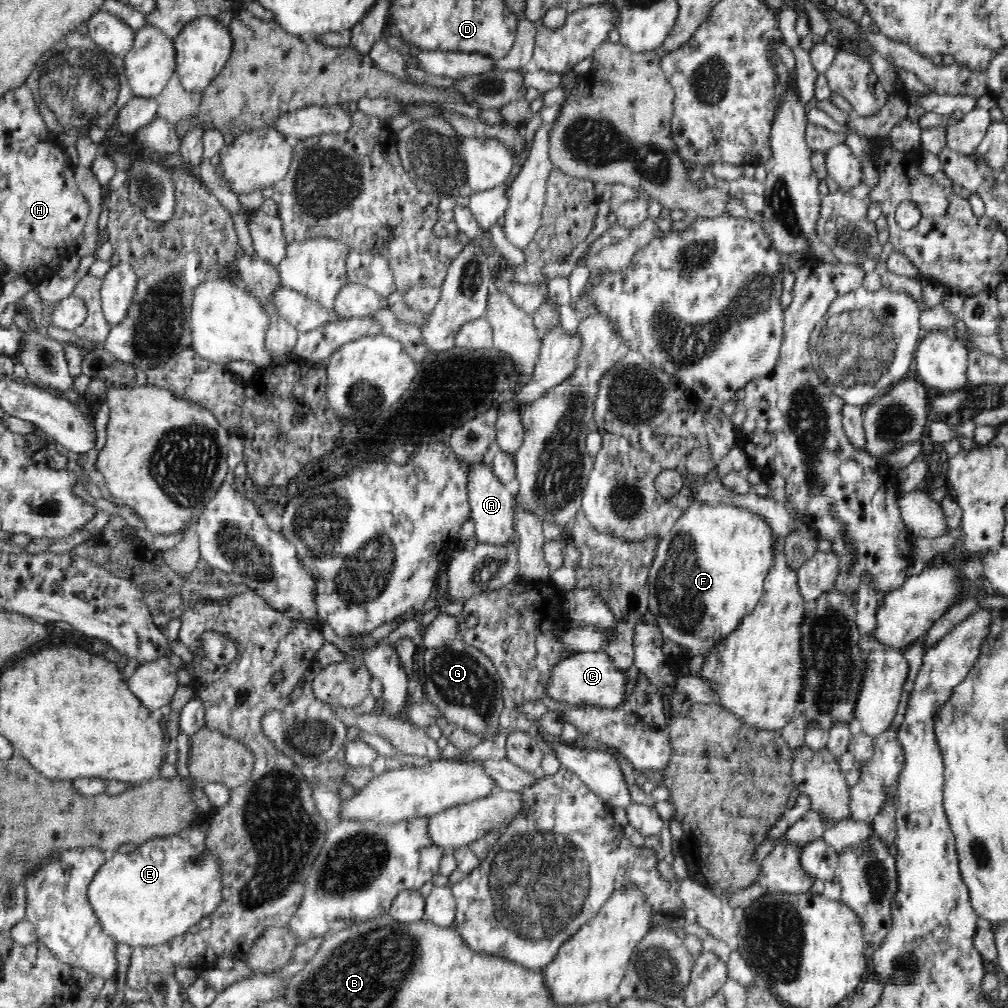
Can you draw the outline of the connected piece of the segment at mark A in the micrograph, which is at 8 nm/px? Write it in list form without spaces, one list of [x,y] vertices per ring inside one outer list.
[[[478,462],[478,464],[468,467],[470,467],[468,498],[478,543],[500,547],[504,551],[517,549],[519,536],[516,532],[515,510],[513,509],[515,496],[508,491],[497,476],[494,476],[491,467],[486,466],[484,462]]]

